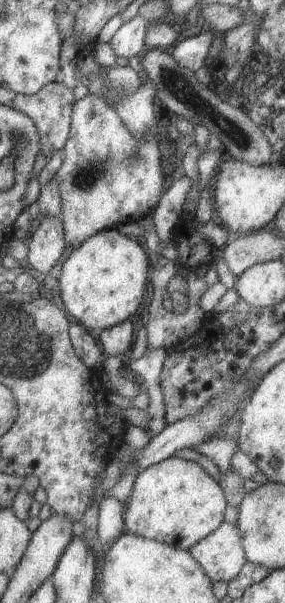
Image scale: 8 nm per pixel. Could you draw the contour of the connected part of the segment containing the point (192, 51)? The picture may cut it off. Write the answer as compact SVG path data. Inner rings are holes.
M204 27L199 34L180 41L170 49L174 61L193 72L207 65L206 57L208 57L210 44L214 37L216 35L213 31Z

